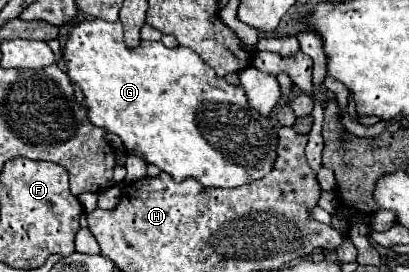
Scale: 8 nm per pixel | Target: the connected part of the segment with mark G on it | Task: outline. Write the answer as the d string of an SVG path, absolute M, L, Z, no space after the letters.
M83 19L71 25L71 31L67 35L67 43L63 45L63 57L61 57L63 65L65 65L65 73L69 75L71 83L81 87L83 95L85 95L85 105L87 105L87 117L93 125L103 127L109 133L115 133L123 139L127 153L133 155L143 155L147 163L157 165L161 171L169 173L175 181L181 181L185 177L197 177L205 187L239 187L245 185L245 181L255 181L265 177L265 173L269 173L271 165L273 165L273 157L275 157L275 147L277 147L277 133L273 129L273 121L261 117L257 111L249 109L247 99L245 99L245 91L241 87L233 87L229 85L225 79L217 79L217 75L213 73L213 69L209 69L201 57L191 51L189 47L175 47L175 49L167 49L161 41L141 41L139 47L129 49L123 43L123 35L121 35L121 23L107 23L101 19Z

